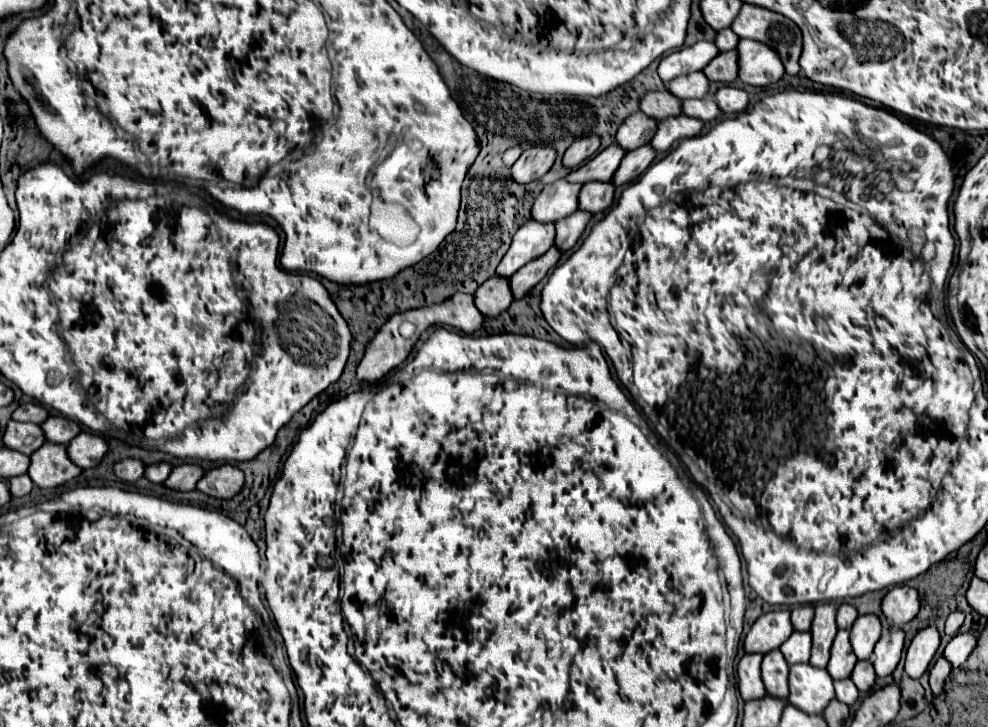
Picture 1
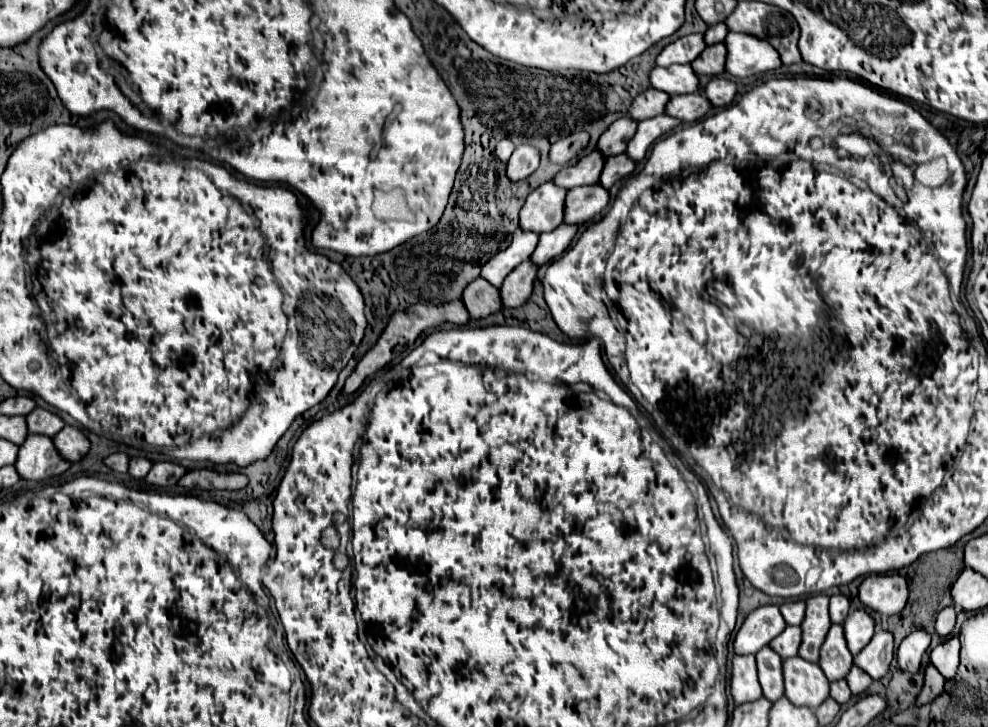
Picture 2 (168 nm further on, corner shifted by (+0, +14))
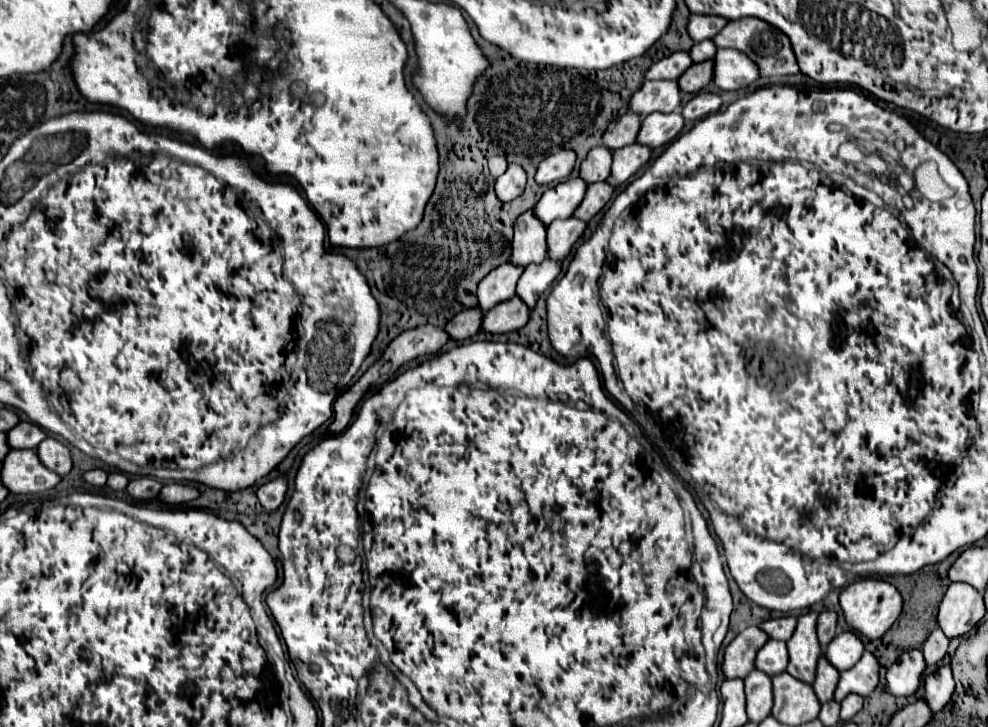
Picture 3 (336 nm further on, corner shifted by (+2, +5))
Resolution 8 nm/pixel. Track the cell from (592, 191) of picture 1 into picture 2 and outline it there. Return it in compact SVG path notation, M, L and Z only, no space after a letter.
M600 184L574 188L566 194L564 222L580 226L592 220L596 214L600 214L600 210L606 204L608 204L608 190L604 190Z

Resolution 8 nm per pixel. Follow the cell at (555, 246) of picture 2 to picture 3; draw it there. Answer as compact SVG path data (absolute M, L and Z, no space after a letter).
M546 257L542 263L530 263L518 281L516 293L532 309L536 305L538 295L544 293L552 285L552 281L558 277L558 273L560 273L560 263L550 257Z

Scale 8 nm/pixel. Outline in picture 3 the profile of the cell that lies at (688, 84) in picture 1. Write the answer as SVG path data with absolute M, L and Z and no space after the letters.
M644 81L640 91L632 95L630 111L646 117L654 111L672 113L682 105L682 91L678 81Z

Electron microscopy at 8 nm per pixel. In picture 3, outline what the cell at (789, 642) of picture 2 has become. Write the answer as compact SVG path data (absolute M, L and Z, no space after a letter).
M770 639L770 643L764 645L762 651L758 651L756 655L756 669L768 673L768 675L776 675L786 671L788 665L788 647L786 641L776 641Z

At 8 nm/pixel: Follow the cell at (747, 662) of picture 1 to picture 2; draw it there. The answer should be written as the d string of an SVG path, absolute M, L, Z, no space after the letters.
M734 656L732 676L730 676L730 692L734 698L734 706L754 702L762 696L754 656Z

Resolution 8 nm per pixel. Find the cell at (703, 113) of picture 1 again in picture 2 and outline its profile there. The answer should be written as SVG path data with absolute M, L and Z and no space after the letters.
M696 92L696 94L682 94L670 98L670 104L666 106L664 112L682 122L696 122L704 118L708 110L710 110L710 102Z

